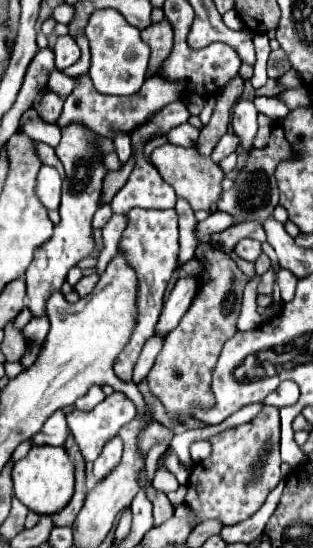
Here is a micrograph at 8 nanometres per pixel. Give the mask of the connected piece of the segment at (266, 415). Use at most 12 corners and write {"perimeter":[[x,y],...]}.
{"perimeter":[[280,417],[210,439],[186,503],[200,519],[252,517],[280,477]]}

